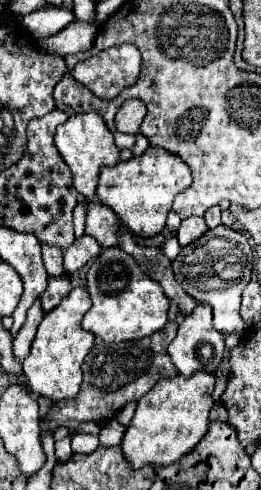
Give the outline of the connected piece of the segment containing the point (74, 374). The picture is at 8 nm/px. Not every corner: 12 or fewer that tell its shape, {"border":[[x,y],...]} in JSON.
{"border":[[85,288],[39,324],[23,370],[33,394],[75,398],[93,334]]}

